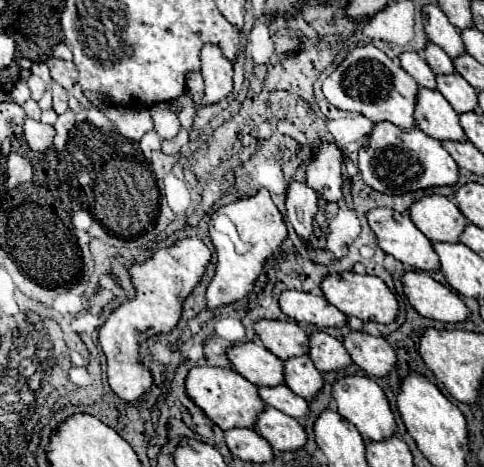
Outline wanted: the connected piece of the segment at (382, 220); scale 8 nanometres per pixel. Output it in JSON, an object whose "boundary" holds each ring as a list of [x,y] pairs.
{"boundary":[[[377,207],[377,209],[371,209],[367,213],[367,221],[369,221],[369,227],[371,231],[375,233],[375,241],[377,245],[393,255],[397,261],[413,267],[413,269],[421,269],[421,271],[431,271],[435,267],[439,267],[439,257],[437,253],[433,251],[433,245],[431,241],[411,223],[411,219],[407,219],[405,213],[397,213],[389,207]]]}

